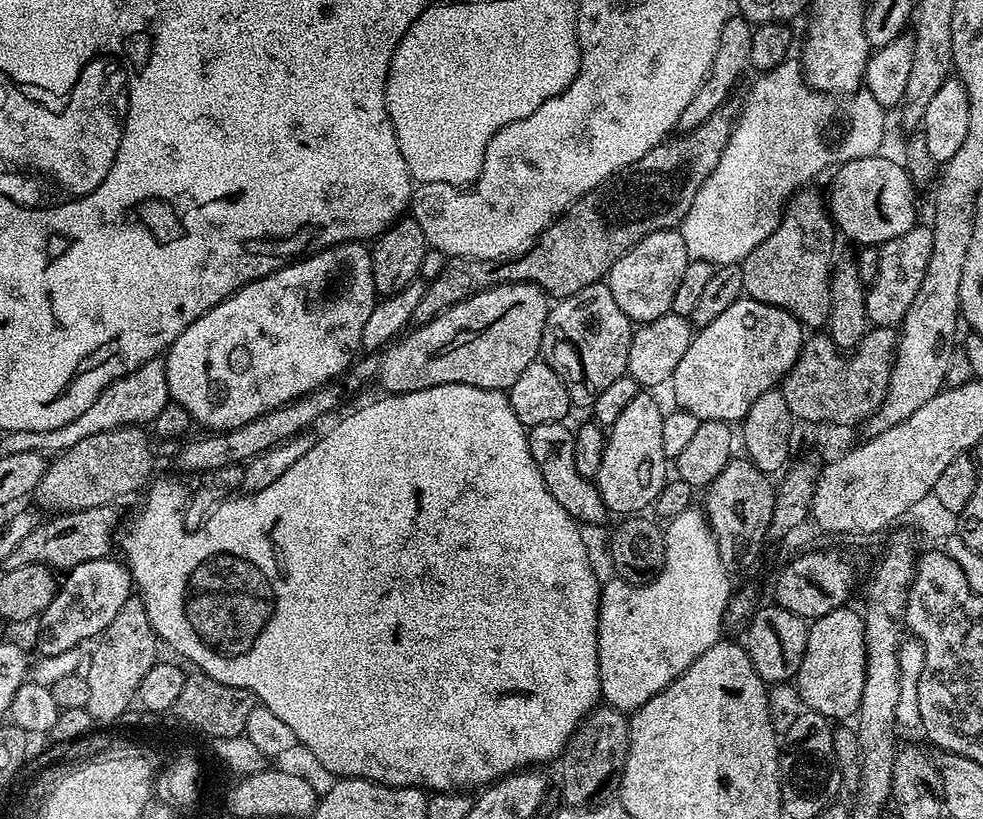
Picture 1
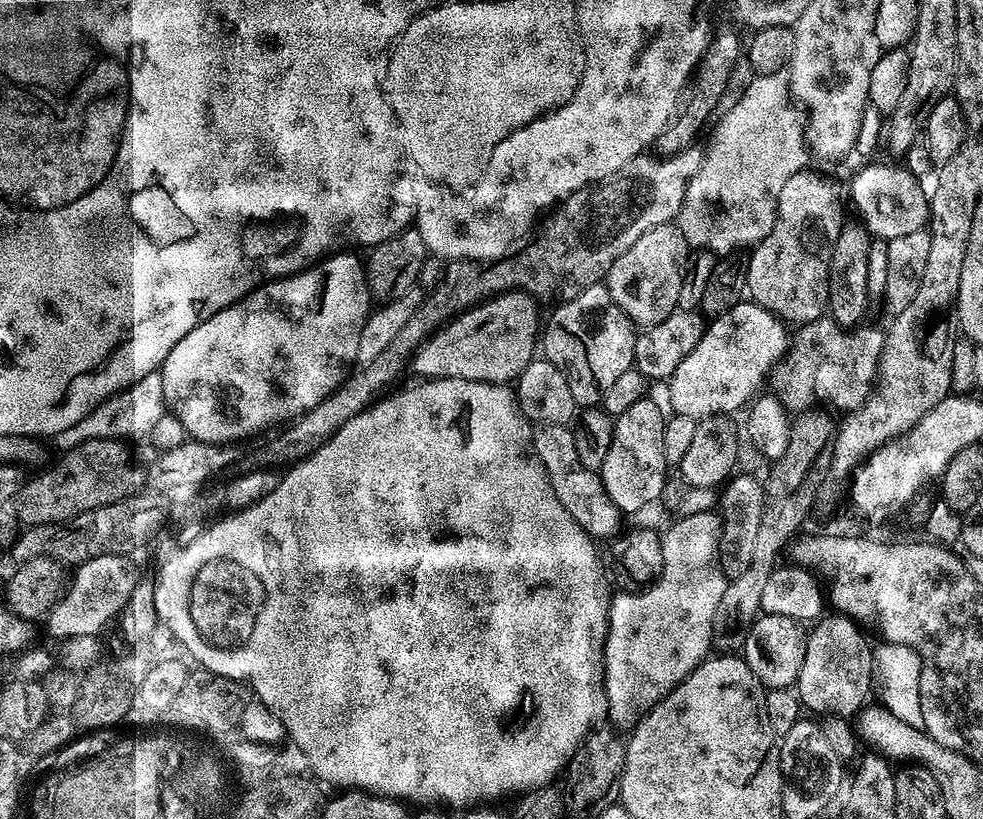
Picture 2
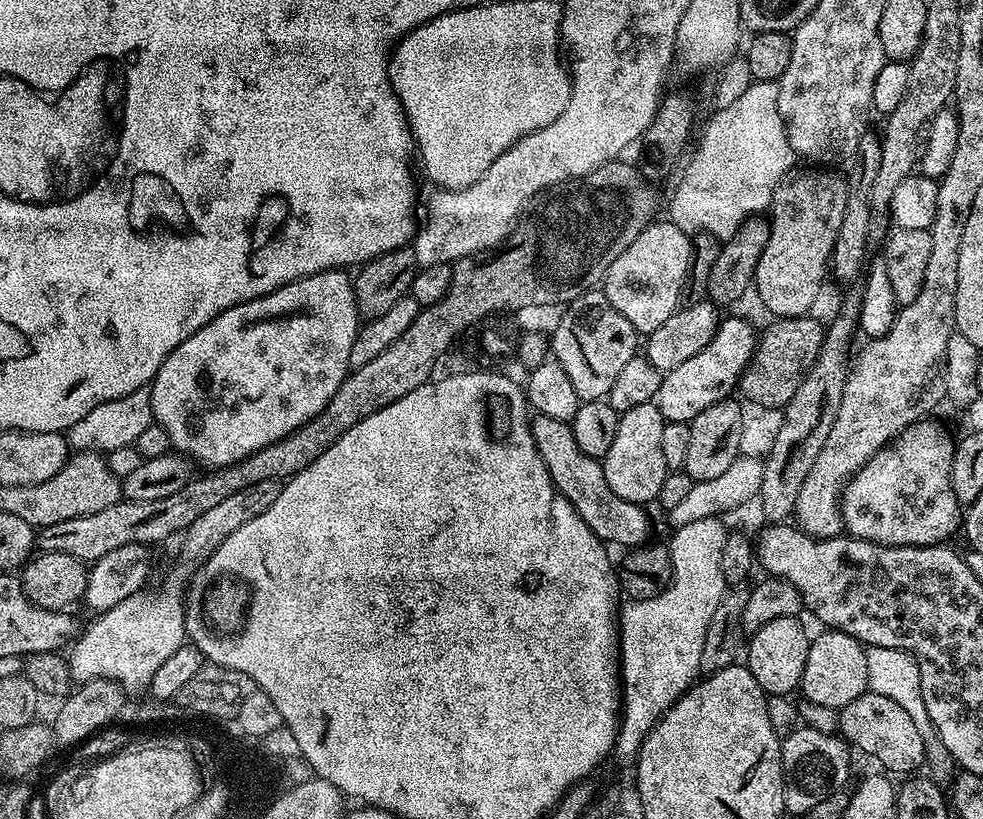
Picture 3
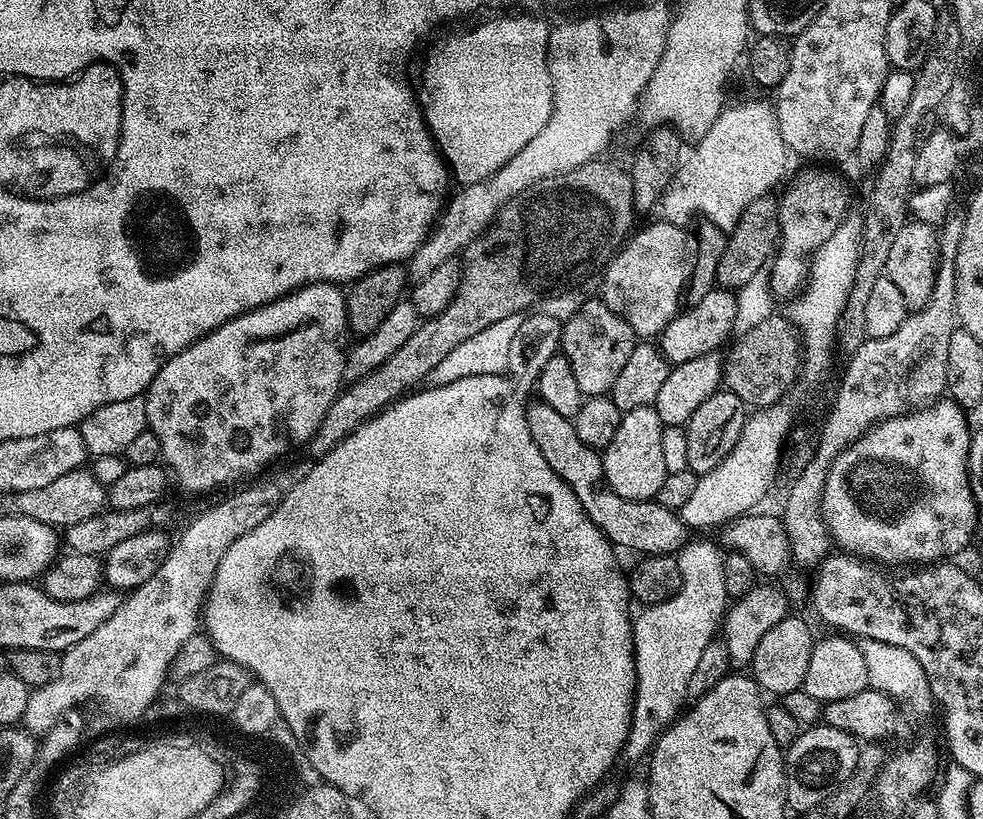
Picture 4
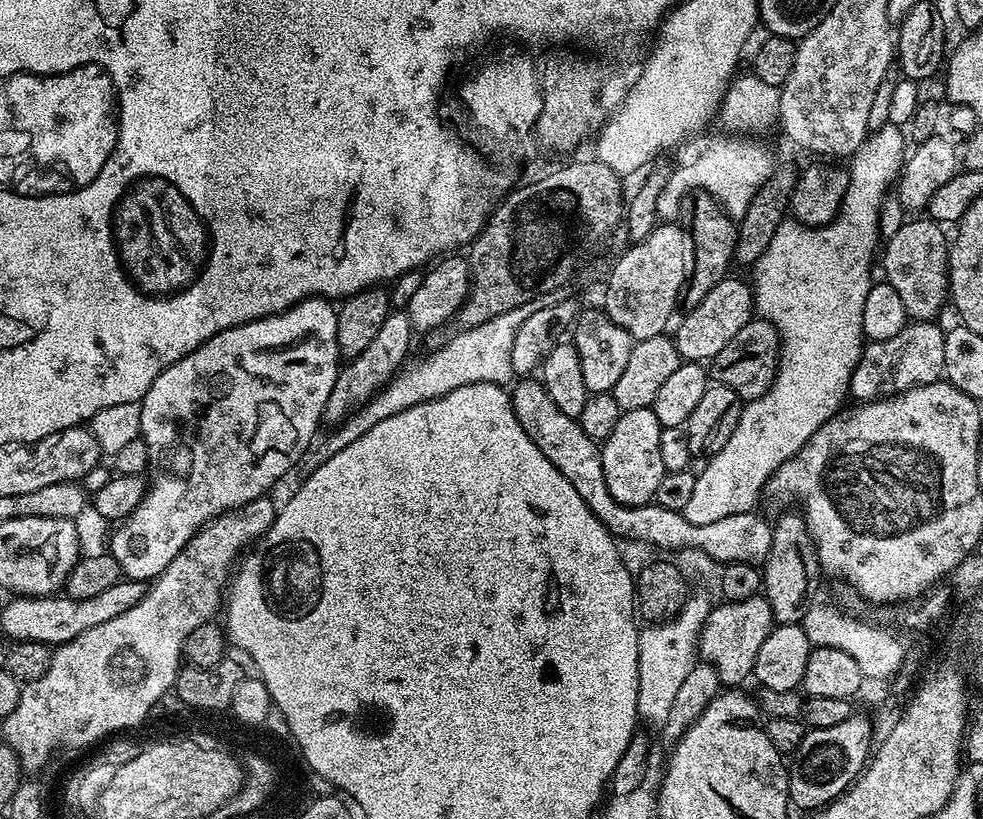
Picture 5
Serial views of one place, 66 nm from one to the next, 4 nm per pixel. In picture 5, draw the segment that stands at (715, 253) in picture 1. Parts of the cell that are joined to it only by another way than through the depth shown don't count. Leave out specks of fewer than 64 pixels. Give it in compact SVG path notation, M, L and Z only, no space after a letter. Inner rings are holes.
M736 134L724 135L728 136L720 136L717 140L710 141L701 150L700 156L694 157L689 164L684 164L681 168L673 167L669 171L665 188L658 197L657 214L660 218L667 217L671 208L678 207L680 199L687 192L714 197L733 218L741 218L746 214L751 199L771 174L774 159L772 160L771 154L762 145L752 141L755 139L741 138Z

